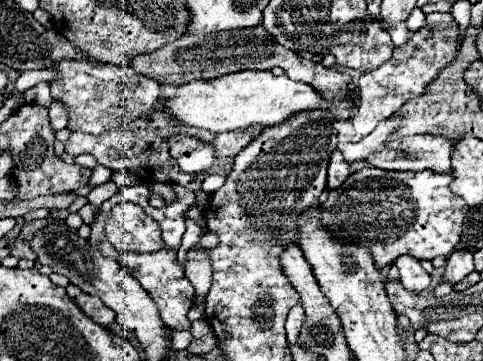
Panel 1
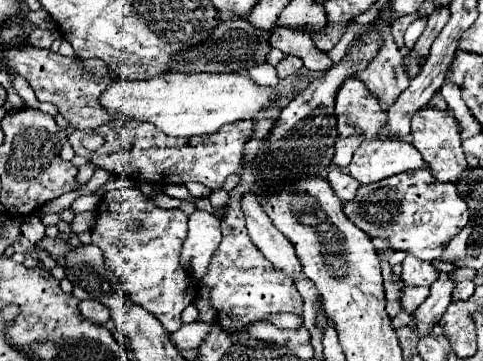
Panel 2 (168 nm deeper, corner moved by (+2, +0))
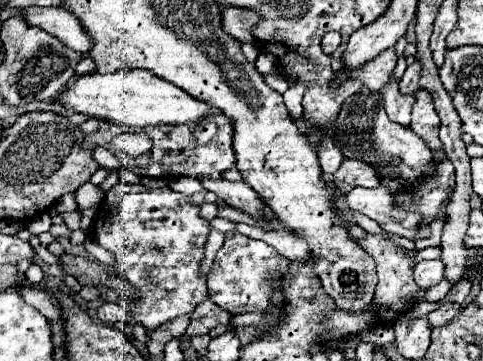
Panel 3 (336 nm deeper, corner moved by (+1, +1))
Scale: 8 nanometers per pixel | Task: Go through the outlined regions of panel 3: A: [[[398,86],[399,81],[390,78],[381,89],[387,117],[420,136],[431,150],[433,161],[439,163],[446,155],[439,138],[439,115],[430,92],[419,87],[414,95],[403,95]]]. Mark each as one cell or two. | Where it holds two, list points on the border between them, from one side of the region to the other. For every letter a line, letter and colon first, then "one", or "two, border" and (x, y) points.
A: two, border (414, 95), (411, 104), (410, 127)

